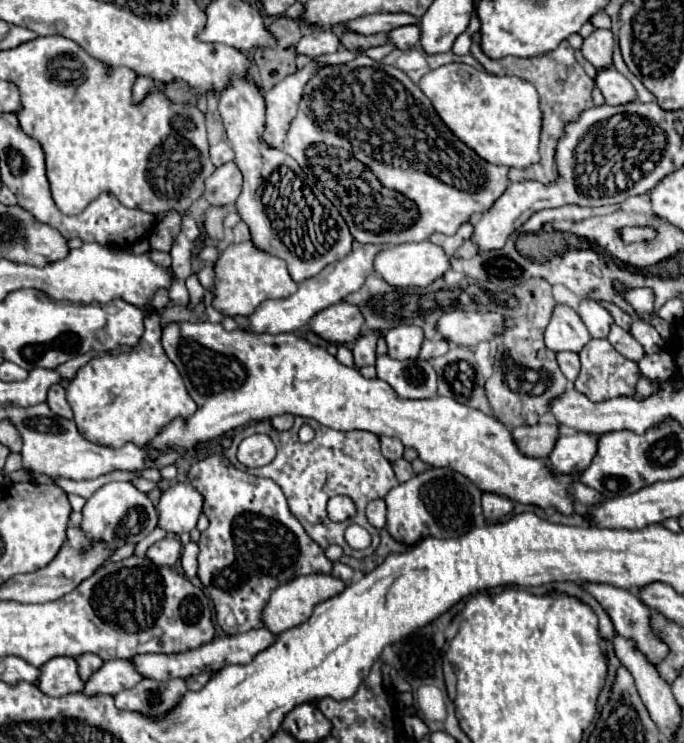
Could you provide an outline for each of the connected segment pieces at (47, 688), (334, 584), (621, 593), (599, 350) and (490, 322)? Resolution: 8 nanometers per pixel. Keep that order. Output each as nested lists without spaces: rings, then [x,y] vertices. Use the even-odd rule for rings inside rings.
[[[54,657],[40,667],[42,675],[38,677],[38,689],[50,697],[64,697],[68,693],[78,693],[84,689],[84,681],[78,677],[78,665],[72,657]]]
[[[306,575],[306,577],[296,577],[280,587],[276,587],[262,611],[262,623],[266,629],[270,629],[272,633],[282,633],[286,629],[292,629],[300,623],[304,623],[312,611],[314,611],[314,605],[338,595],[344,591],[344,583],[332,575]]]
[[[580,583],[584,591],[588,591],[600,605],[602,609],[608,613],[608,617],[614,623],[614,629],[628,639],[634,639],[638,649],[650,659],[650,663],[658,663],[668,655],[668,647],[654,637],[654,633],[650,631],[650,609],[638,599],[634,597],[628,589],[620,589],[620,587],[610,587],[610,585],[602,585],[602,583]]]
[[[590,339],[580,351],[582,371],[574,383],[576,391],[584,393],[590,401],[608,401],[622,395],[634,395],[636,381],[642,377],[638,363],[620,355],[606,339]]]
[[[448,311],[436,321],[436,331],[450,343],[474,347],[480,341],[496,337],[504,329],[504,317],[498,313]]]

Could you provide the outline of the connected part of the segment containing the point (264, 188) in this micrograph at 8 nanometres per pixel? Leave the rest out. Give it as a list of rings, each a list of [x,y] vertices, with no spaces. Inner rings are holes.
[[[230,75],[228,87],[220,93],[220,103],[218,103],[218,113],[222,117],[222,123],[228,133],[230,147],[236,153],[234,163],[244,175],[244,187],[242,193],[236,201],[236,209],[242,217],[242,221],[250,227],[252,233],[252,243],[260,251],[266,251],[268,255],[278,255],[280,259],[286,261],[290,277],[296,283],[302,283],[314,275],[318,275],[326,265],[344,259],[352,251],[352,235],[348,231],[346,221],[338,213],[338,209],[324,197],[324,193],[316,185],[308,185],[300,177],[300,169],[296,169],[296,161],[286,163],[286,153],[280,149],[272,149],[264,143],[262,133],[264,133],[264,95],[260,93],[258,85],[250,77],[238,77]]]

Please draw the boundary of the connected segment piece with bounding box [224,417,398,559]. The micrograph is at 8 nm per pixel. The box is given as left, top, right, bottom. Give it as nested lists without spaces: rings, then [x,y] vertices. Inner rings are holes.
[[[296,417],[294,421],[294,427],[290,431],[284,431],[284,433],[278,433],[274,431],[274,427],[270,427],[270,421],[258,421],[258,423],[252,423],[248,427],[242,427],[234,439],[232,439],[232,445],[224,451],[226,459],[240,471],[248,471],[252,475],[258,475],[258,477],[268,477],[272,479],[276,485],[280,485],[282,493],[286,495],[288,499],[288,507],[290,507],[290,513],[302,523],[304,531],[310,535],[312,541],[316,541],[322,549],[326,549],[328,545],[336,543],[344,549],[346,555],[350,557],[368,557],[376,551],[378,543],[380,543],[380,533],[376,527],[372,527],[366,517],[364,517],[364,509],[370,501],[374,499],[382,499],[392,487],[398,485],[398,479],[392,471],[392,465],[390,461],[380,453],[380,439],[378,435],[370,433],[370,431],[350,431],[350,433],[342,433],[342,431],[336,431],[336,429],[330,429],[330,427],[324,427],[320,425],[318,421],[314,419],[306,419],[306,417]],[[302,425],[310,425],[314,429],[314,439],[310,443],[300,443],[298,439],[298,431]],[[252,433],[268,433],[270,439],[274,441],[276,449],[278,449],[278,455],[274,457],[272,463],[268,463],[266,467],[260,467],[260,469],[248,469],[244,467],[238,459],[236,459],[236,447],[238,443],[252,435]],[[334,495],[348,495],[352,497],[352,501],[356,503],[356,509],[358,509],[358,515],[344,521],[344,523],[334,523],[328,519],[326,515],[326,503],[330,497]],[[350,523],[356,523],[356,525],[362,525],[364,529],[368,529],[368,533],[372,535],[372,545],[362,549],[362,551],[356,551],[352,549],[346,541],[344,541],[344,531]]]

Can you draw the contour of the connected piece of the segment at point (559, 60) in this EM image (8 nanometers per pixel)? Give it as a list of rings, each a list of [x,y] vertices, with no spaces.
[[[474,33],[472,37],[472,55],[494,75],[514,75],[520,77],[528,83],[532,83],[538,93],[540,93],[540,101],[542,101],[542,113],[544,113],[544,125],[542,125],[542,141],[540,141],[540,163],[530,165],[528,169],[510,169],[510,179],[512,181],[540,181],[544,185],[554,183],[556,179],[556,171],[554,171],[554,151],[558,145],[558,139],[562,139],[564,135],[564,127],[566,123],[578,121],[578,115],[590,107],[594,107],[592,101],[592,89],[594,89],[594,79],[590,79],[586,75],[586,71],[578,65],[578,61],[574,59],[574,49],[568,45],[568,41],[562,41],[558,45],[558,49],[554,49],[548,55],[542,57],[534,57],[534,59],[518,59],[518,57],[504,57],[504,59],[488,59],[482,49],[480,49],[480,35]]]

